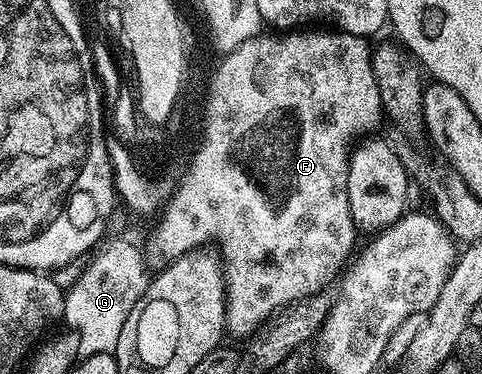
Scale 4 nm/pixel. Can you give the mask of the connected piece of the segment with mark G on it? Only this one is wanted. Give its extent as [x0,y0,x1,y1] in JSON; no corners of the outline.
[62,238,151,356]

